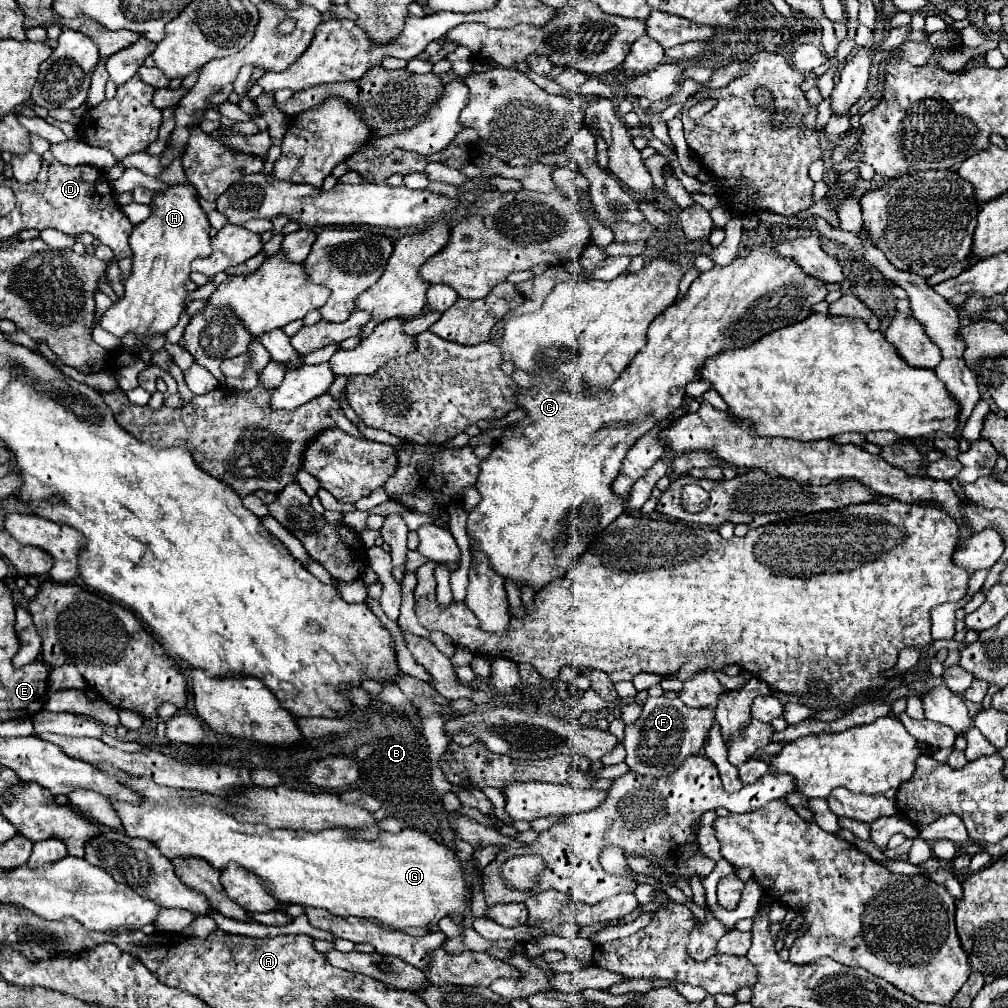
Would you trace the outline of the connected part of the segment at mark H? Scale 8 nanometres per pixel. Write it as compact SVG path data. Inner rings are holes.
M179 184L179 186L169 186L163 192L155 192L153 200L151 200L151 216L147 220L143 220L141 224L137 224L129 236L129 246L133 250L133 274L131 278L125 282L125 298L119 300L117 304L113 304L101 318L99 326L107 332L111 332L113 336L121 338L127 332L135 332L139 336L139 340L153 336L155 332L165 334L169 328L173 328L181 316L181 312L185 310L183 302L187 298L187 290L185 290L185 282L189 280L191 274L191 262L195 258L203 258L211 254L211 238L209 238L209 230L211 224L207 220L207 214L201 210L199 206L199 194L191 184Z

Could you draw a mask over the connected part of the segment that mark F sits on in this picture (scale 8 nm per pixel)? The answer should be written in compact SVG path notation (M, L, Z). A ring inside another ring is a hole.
M649 698L641 718L625 728L627 766L633 772L649 776L669 776L691 754L699 754L705 746L709 728L715 722L715 708L689 708L679 698Z

